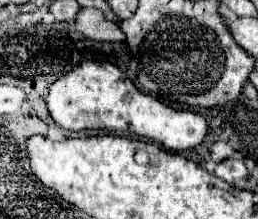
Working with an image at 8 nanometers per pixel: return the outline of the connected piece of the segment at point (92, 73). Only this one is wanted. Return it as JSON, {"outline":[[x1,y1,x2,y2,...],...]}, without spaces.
{"outline":[[83,61,71,73,67,73,61,79,57,79,49,87,47,107,49,107,49,113,51,113,53,121,59,127,67,129,67,131,83,131,83,129,91,129,91,131,101,131,101,129,105,129,105,131,119,131,119,129,125,129,125,133,135,133,139,137,147,137,147,139,159,143,161,147,165,147,169,151,195,149,195,147,199,147,203,143,205,135,209,133,209,125,207,125,207,121,205,121,205,117,201,113,173,109,173,107,167,107,165,103,161,103,159,99,141,93,131,83,131,79,119,67,115,67,109,61]]}

